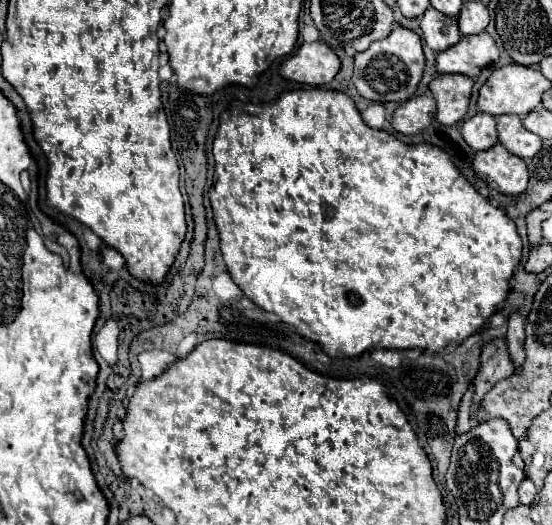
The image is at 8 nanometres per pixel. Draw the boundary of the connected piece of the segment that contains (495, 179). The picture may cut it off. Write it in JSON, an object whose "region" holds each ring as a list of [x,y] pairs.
{"region":[[[501,143],[475,153],[473,169],[491,189],[505,195],[519,195],[527,189],[529,171],[521,157],[511,155]]]}

